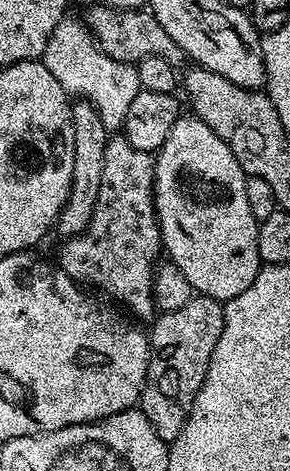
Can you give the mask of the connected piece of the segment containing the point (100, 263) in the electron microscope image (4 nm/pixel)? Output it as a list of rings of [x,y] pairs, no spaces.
[[[122,134],[112,135],[105,146],[105,170],[101,170],[101,190],[97,190],[93,218],[82,232],[66,237],[62,243],[57,264],[69,279],[108,292],[103,294],[127,307],[136,321],[154,321],[155,273],[163,248],[155,212],[155,156],[134,148]]]

